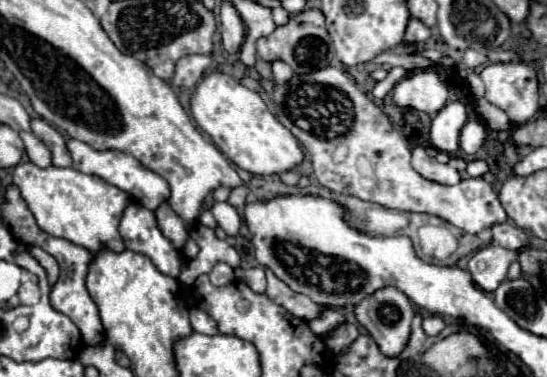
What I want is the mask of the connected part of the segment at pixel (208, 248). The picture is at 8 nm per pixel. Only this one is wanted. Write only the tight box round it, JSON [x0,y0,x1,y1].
[178,224,242,286]

